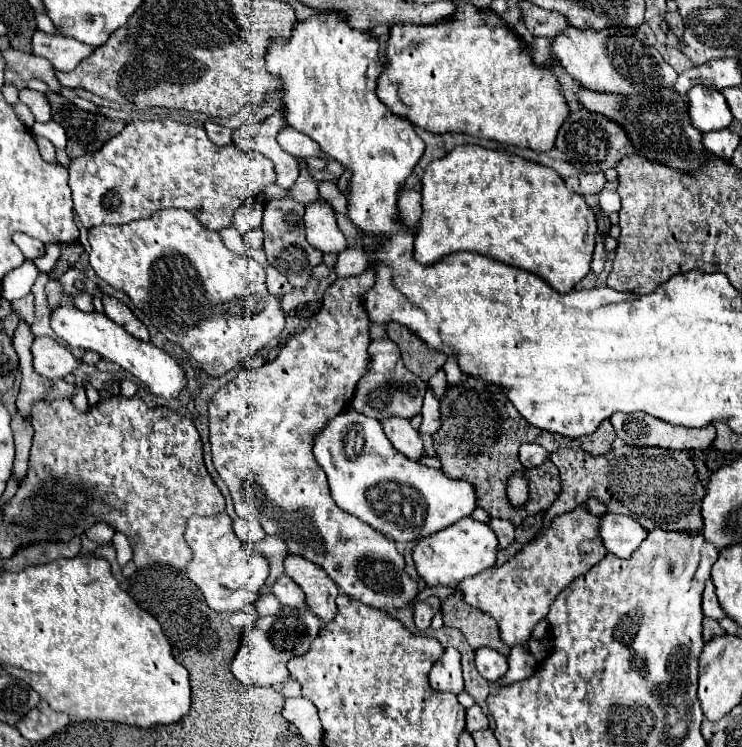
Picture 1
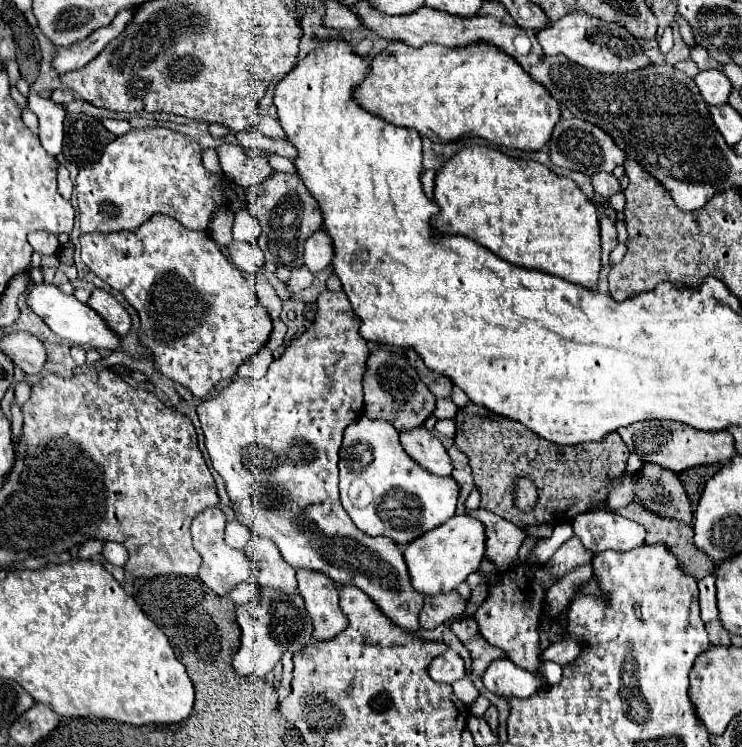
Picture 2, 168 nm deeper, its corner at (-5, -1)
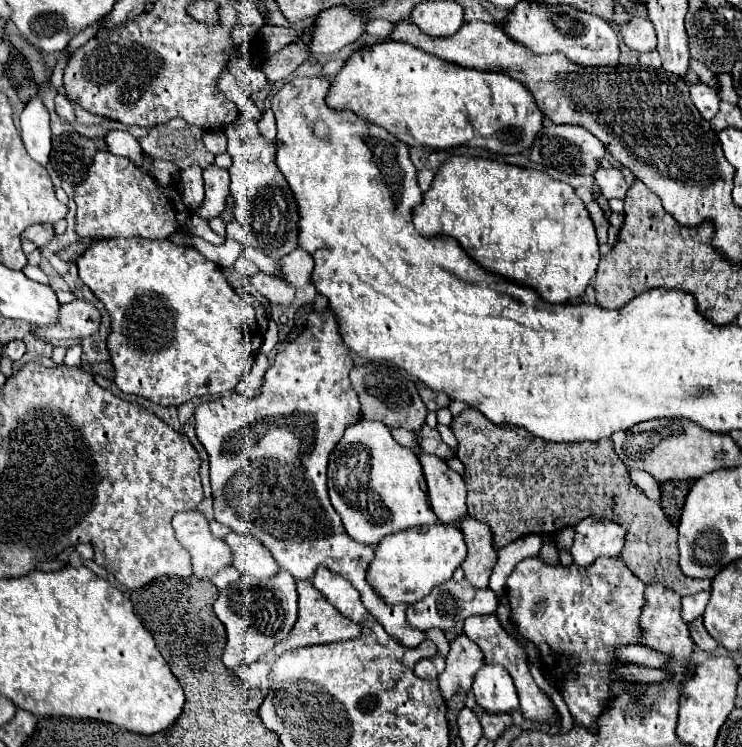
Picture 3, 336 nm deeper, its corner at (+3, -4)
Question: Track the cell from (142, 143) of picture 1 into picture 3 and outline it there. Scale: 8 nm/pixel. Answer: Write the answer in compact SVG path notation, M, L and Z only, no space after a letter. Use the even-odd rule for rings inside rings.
M100 151L88 169L84 183L76 187L76 233L90 239L146 237L166 239L184 227L190 211L180 199L176 187L162 187L150 175L142 173L132 161Z

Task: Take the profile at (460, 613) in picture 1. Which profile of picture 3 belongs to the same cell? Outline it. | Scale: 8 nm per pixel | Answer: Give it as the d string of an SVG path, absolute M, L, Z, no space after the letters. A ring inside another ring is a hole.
M466 635L456 637L450 643L450 653L446 657L446 669L438 679L438 687L442 691L444 701L450 701L454 693L468 693L472 689L472 681L476 671L484 665L484 655L476 643L472 643Z

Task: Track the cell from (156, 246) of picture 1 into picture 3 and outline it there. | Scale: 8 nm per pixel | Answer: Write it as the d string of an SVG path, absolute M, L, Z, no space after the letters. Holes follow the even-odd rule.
M128 237L128 239L106 239L106 241L94 241L78 259L78 277L82 279L82 283L96 295L98 301L104 303L104 309L110 315L110 333L106 337L106 345L108 345L108 353L110 353L110 363L114 365L114 383L116 387L124 393L124 395L138 395L144 397L148 401L154 401L162 407L180 407L182 403L190 401L192 397L200 397L200 395L222 395L222 393L230 393L236 385L236 381L240 379L240 375L244 375L244 371L252 365L260 345L262 345L262 335L256 327L256 317L254 317L254 309L226 283L224 275L220 273L220 267L208 259L204 259L196 249L192 247L180 247L174 245L168 239L144 239L144 237Z

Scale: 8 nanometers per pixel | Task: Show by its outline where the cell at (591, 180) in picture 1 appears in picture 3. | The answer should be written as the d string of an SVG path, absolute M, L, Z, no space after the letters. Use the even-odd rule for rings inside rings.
M610 167L610 169L598 169L596 173L594 173L594 179L596 179L596 183L600 185L600 189L602 189L602 195L606 197L606 199L624 199L624 195L626 195L626 191L628 191L628 183L626 183L626 179L624 179L624 175L622 175L622 171L620 169L614 169L614 167Z

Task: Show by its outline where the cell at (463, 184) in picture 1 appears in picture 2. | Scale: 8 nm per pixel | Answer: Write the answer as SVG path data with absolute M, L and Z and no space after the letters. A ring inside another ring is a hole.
M466 146L450 158L436 174L434 202L440 208L434 220L436 236L466 236L496 256L516 266L540 270L572 284L594 288L600 272L600 220L594 202L590 202L568 176L558 176L544 164L510 158L488 146Z

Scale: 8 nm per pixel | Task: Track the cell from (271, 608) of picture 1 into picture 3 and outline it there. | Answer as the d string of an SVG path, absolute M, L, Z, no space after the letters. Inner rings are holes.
M228 565L228 567L220 569L220 571L212 577L212 583L214 583L218 589L226 589L226 587L230 587L230 583L234 583L238 577L240 577L240 573L238 573L232 565Z

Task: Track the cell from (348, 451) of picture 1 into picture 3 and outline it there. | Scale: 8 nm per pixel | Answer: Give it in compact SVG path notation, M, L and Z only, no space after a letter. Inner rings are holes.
M380 421L350 425L330 453L328 493L346 533L364 545L376 545L388 533L438 523L426 491L420 459L410 447L402 447Z

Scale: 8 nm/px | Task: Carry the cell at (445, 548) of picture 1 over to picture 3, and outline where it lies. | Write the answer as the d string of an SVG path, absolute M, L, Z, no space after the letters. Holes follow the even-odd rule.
M422 525L396 535L388 535L374 547L374 559L368 567L368 585L380 595L388 605L406 603L412 605L426 597L436 585L448 581L456 567L466 559L464 535L456 525Z

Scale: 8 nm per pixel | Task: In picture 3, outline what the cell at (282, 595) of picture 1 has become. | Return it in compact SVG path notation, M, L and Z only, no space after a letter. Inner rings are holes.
M230 531L224 541L230 545L234 555L232 563L240 573L250 573L254 577L272 577L278 573L280 567L276 567L270 551L258 539L252 539L252 535Z

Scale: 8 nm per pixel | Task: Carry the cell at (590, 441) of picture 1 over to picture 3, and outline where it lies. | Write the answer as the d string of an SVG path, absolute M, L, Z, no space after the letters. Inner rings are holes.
M458 417L452 421L452 431L454 431L456 439L458 439L458 453L456 453L456 455L458 455L458 459L460 459L462 465L464 465L464 475L462 475L462 479L464 479L464 483L466 483L466 487L468 487L468 515L474 517L474 519L478 519L478 521L482 521L482 523L486 523L486 525L490 527L490 531L492 531L492 543L494 543L498 549L502 549L504 545L516 541L518 537L524 537L524 535L530 535L530 533L536 533L536 535L558 533L558 531L564 529L564 527L574 527L574 525L580 523L584 517L596 515L596 517L604 517L604 519L608 519L608 521L612 521L612 523L618 523L620 527L626 529L626 543L624 543L624 549L622 549L622 561L626 563L628 569L634 571L634 575L636 575L640 581L644 581L646 585L648 585L648 583L662 583L664 587L672 589L672 591L674 591L676 595L680 595L680 597L684 597L684 595L694 595L694 593L700 593L700 591L710 591L710 579L692 579L692 577L686 577L686 575L680 571L680 567L678 567L678 543L676 543L678 531L676 531L676 527L666 519L662 507L660 507L658 503L650 501L650 499L630 481L630 473L628 473L626 465L620 461L620 457L614 453L614 447L612 447L612 441L610 441L610 439L600 439L598 443L548 443L548 441L544 441L544 439L536 439L530 431L524 431L522 427L492 425L492 423L482 425L482 427L474 427L474 425L470 427L468 421L466 421L464 425L458 423Z

